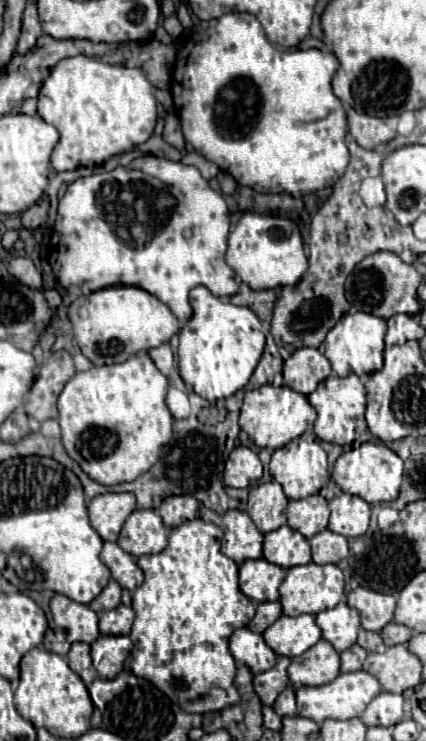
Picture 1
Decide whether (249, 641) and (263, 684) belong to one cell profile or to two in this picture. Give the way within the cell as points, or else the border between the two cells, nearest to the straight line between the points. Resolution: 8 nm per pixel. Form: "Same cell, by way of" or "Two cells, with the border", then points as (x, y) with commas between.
Two cells, with the border (254, 675), (260, 674), (260, 672), (267, 672), (270, 668), (273, 668), (277, 664), (279, 657)

